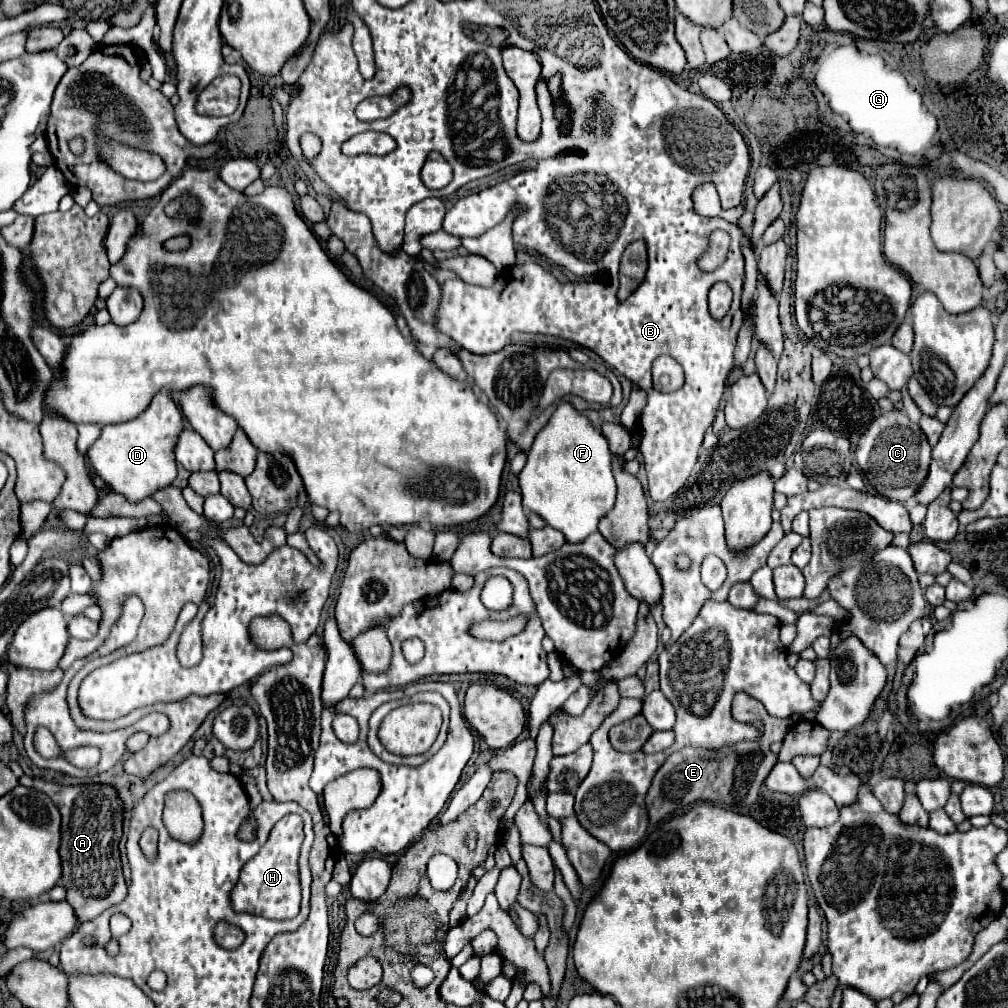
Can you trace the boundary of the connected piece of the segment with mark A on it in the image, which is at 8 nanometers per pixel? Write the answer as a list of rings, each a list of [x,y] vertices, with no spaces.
[[[26,774],[18,782],[22,786],[44,792],[62,814],[60,884],[66,888],[66,900],[74,908],[78,922],[88,922],[104,910],[108,910],[110,906],[120,904],[126,898],[126,884],[118,852],[118,842],[122,836],[122,802],[118,800],[116,792],[104,784],[60,786]]]

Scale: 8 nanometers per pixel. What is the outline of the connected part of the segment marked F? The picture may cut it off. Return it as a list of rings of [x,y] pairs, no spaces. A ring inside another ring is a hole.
[[[560,402],[548,424],[536,434],[528,462],[518,474],[522,504],[542,516],[548,526],[560,530],[568,542],[584,540],[598,530],[598,520],[616,500],[616,484],[610,466],[606,438],[570,402]]]

